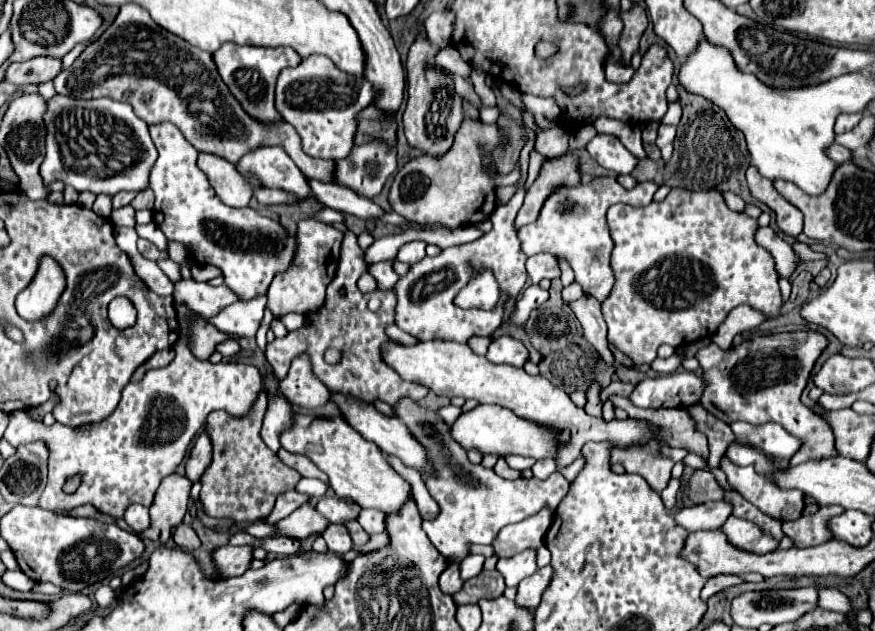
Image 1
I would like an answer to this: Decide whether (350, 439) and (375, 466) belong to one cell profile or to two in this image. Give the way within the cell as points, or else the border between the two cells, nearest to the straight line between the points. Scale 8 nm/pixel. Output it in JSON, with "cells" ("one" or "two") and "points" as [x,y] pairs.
{"cells":"one","points":[[355,459]]}

